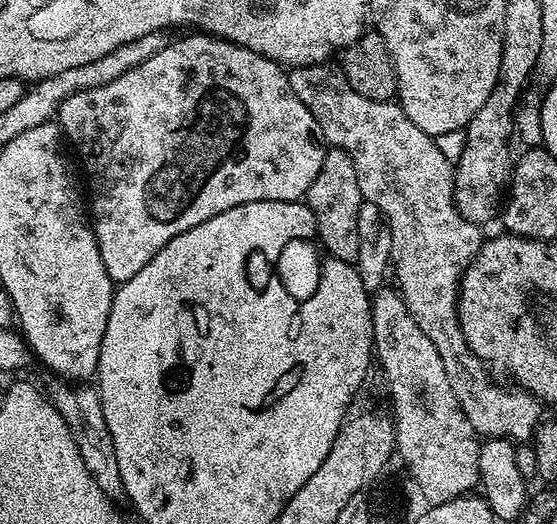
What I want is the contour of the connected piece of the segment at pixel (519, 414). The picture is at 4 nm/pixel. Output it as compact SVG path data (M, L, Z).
M330 63L322 64L305 64L301 68L291 68L289 79L293 94L297 94L297 98L307 107L313 114L313 118L319 127L320 137L330 147L340 148L345 150L353 158L353 166L356 167L357 185L360 186L360 194L364 201L373 203L380 208L381 214L387 221L388 228L392 232L392 254L391 264L393 265L393 276L395 272L394 283L397 285L399 292L407 302L409 314L413 314L413 322L417 322L417 326L421 326L421 330L427 333L427 336L433 342L433 346L437 346L437 354L441 354L441 358L445 362L445 374L449 374L449 386L453 386L453 394L457 398L457 402L461 406L461 410L465 414L465 418L469 418L469 422L473 426L473 430L479 433L483 438L506 438L512 442L527 442L534 437L537 429L541 424L541 415L539 416L540 401L526 391L518 390L519 392L498 392L493 385L487 381L487 372L484 361L479 360L469 350L469 346L463 337L463 331L459 328L459 309L457 301L459 298L459 281L463 279L463 269L475 259L475 255L479 253L481 245L484 243L485 236L479 233L480 225L464 218L459 209L455 206L455 169L453 161L445 158L438 149L436 141L429 134L425 134L421 130L417 130L417 126L413 126L413 122L409 122L409 118L399 107L398 103L381 101L371 101L369 98L362 97L347 85L343 78L342 71L331 69Z

